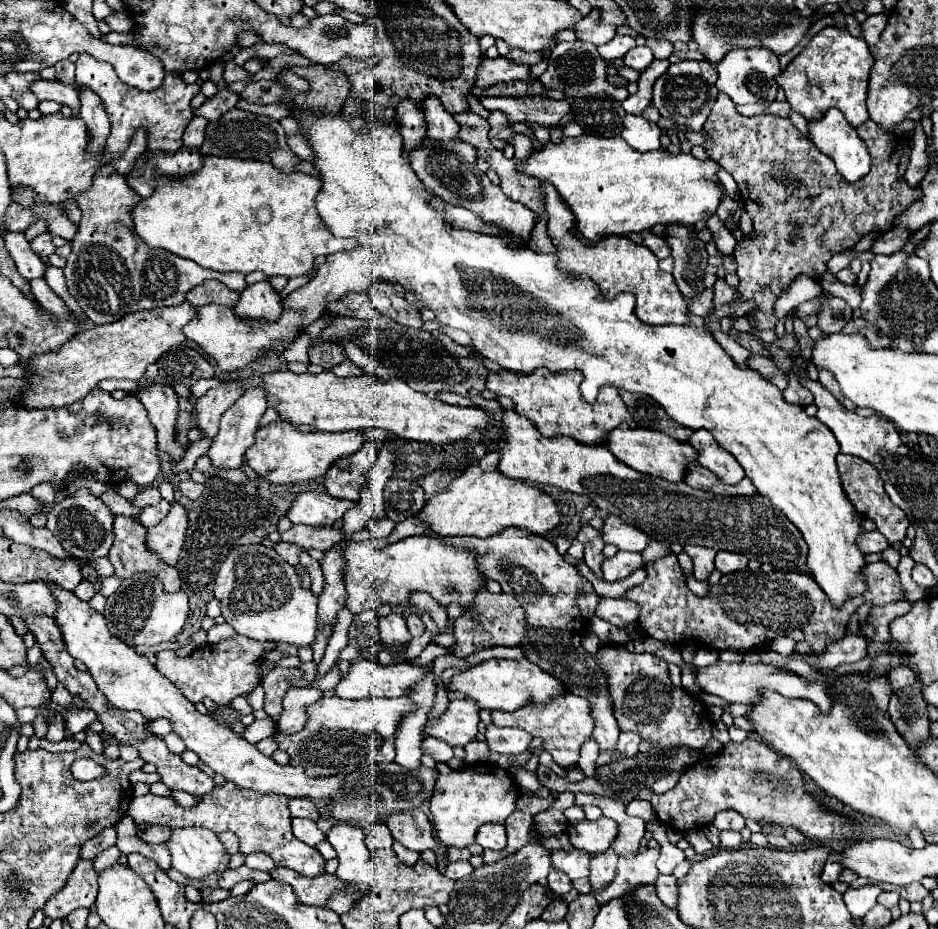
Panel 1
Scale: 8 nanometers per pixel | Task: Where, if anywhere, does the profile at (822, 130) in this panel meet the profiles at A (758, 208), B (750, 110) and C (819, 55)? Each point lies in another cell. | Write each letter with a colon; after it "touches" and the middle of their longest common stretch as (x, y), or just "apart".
A: touches (833, 161)
B: apart
C: touches (840, 111)

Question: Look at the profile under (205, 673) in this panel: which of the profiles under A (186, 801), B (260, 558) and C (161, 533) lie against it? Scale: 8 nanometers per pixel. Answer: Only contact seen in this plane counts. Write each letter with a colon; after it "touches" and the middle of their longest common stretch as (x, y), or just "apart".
A: apart
B: touches (257, 640)
C: apart

